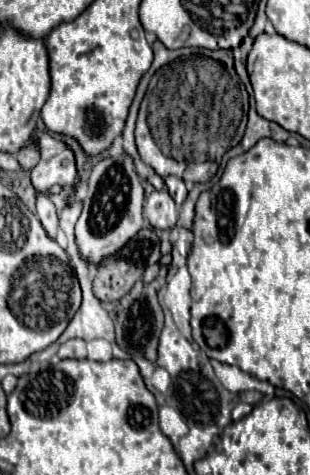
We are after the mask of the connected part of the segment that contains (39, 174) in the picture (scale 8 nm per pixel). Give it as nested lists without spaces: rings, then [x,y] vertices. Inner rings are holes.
[[[36,131],[34,133],[36,137],[36,147],[40,151],[40,163],[32,169],[32,183],[34,187],[40,187],[36,191],[48,191],[52,185],[74,185],[78,181],[78,175],[76,175],[76,163],[74,163],[74,153],[60,141],[52,139],[46,131]]]

